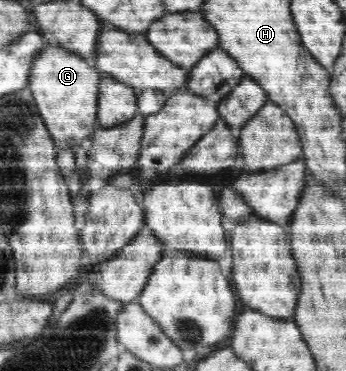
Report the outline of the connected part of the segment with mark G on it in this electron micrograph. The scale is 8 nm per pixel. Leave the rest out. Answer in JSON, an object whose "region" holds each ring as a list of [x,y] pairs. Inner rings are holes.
{"region":[[[45,47],[31,65],[29,87],[39,115],[43,117],[57,150],[69,150],[90,138],[97,128],[99,82],[102,80],[92,62],[61,47]]]}

